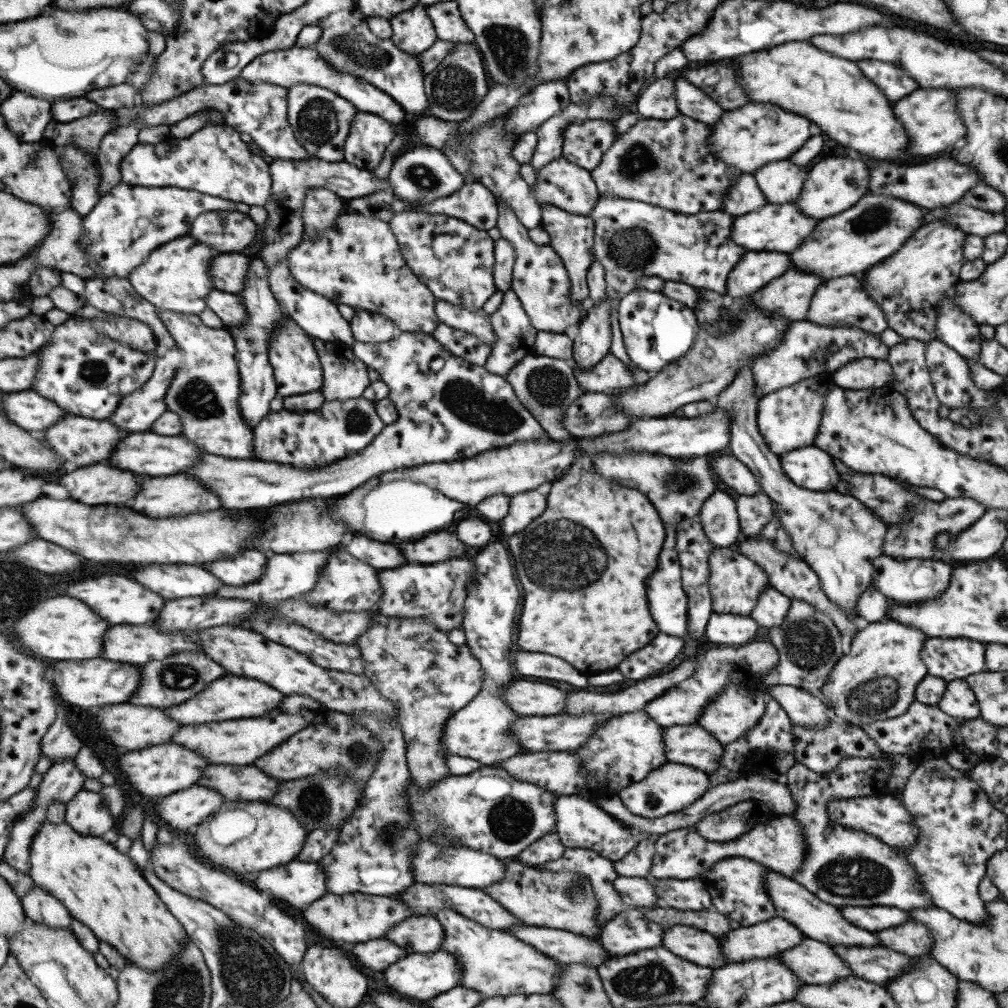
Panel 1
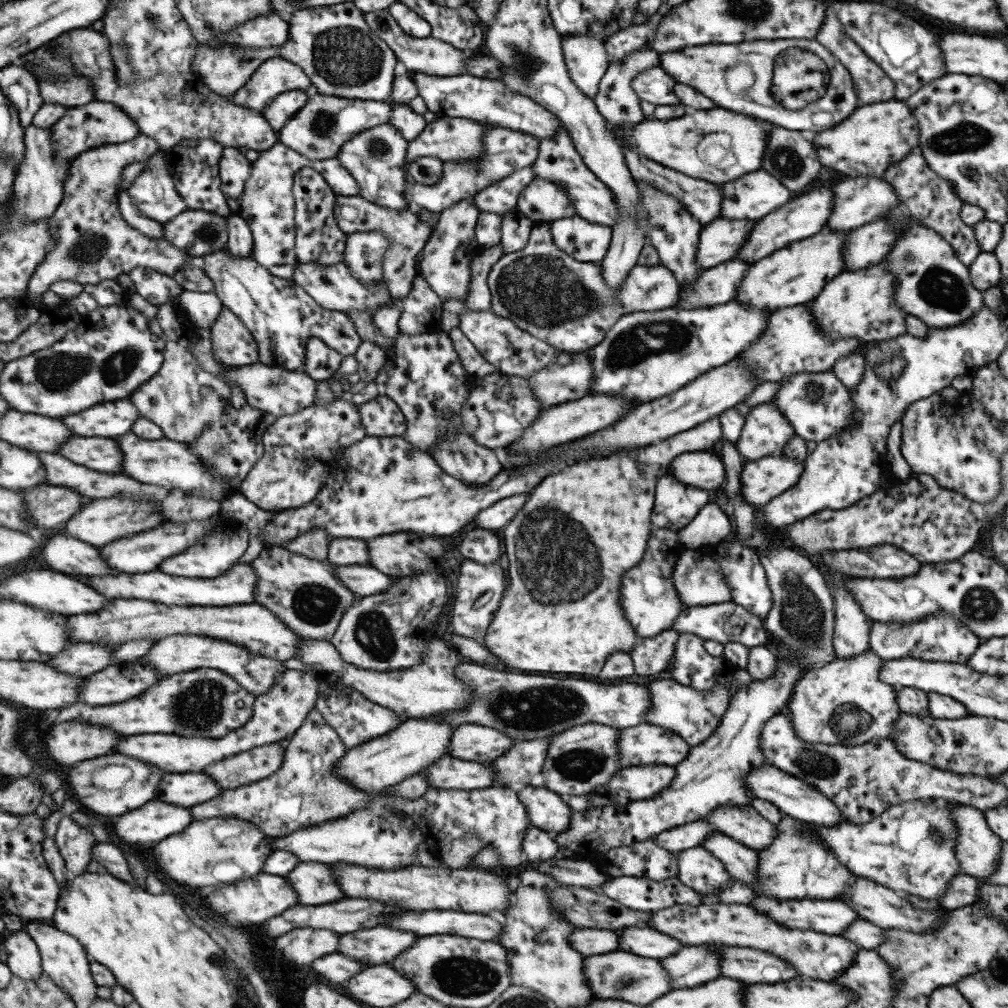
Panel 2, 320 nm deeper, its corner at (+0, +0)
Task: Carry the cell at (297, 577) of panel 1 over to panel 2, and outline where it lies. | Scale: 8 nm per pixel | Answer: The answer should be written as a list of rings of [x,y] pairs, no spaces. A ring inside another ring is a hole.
[[[236,563],[223,574],[215,578],[177,578],[167,576],[161,572],[147,572],[147,574],[117,574],[117,576],[103,576],[103,578],[89,578],[91,586],[106,598],[135,599],[157,602],[167,606],[229,606],[239,603],[251,603],[254,595],[256,576],[252,568],[246,563]]]

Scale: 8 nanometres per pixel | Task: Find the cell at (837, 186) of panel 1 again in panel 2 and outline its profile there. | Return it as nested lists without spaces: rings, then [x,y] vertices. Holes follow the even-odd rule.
[[[828,185],[813,187],[812,190],[807,193],[793,195],[783,206],[762,216],[753,223],[747,238],[740,246],[735,257],[747,264],[751,264],[787,246],[790,242],[809,238],[817,234],[825,229],[827,217],[831,212],[831,205],[832,192]]]

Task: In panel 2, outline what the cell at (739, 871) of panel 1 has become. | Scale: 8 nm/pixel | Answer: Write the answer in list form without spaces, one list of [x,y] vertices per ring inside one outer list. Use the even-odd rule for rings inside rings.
[[[699,846],[677,852],[677,871],[677,879],[685,886],[695,890],[695,893],[705,894],[705,896],[707,894],[719,894],[719,889],[722,889],[722,886],[726,885],[730,878],[729,874],[723,869],[723,864]]]

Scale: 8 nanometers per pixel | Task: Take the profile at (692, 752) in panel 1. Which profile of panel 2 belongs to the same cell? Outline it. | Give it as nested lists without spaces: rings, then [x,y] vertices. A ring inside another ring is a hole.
[[[639,723],[618,729],[618,765],[620,768],[647,765],[674,767],[687,756],[690,746],[671,730]]]

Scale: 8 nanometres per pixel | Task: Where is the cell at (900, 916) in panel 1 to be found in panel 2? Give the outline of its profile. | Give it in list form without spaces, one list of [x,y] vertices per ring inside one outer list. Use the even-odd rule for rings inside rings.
[[[753,898],[748,904],[749,907],[766,914],[781,926],[797,928],[797,930],[815,930],[821,934],[841,934],[851,922],[858,918],[858,914],[851,907],[845,906],[839,900]]]

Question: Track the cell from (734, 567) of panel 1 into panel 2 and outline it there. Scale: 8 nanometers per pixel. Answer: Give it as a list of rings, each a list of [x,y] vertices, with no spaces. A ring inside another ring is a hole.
[[[691,551],[681,554],[670,576],[681,604],[707,606],[732,601],[720,566],[706,553],[692,556]]]

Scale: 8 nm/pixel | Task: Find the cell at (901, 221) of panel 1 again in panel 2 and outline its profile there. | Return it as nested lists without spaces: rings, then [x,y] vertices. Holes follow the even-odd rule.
[[[824,229],[809,238],[790,242],[761,260],[752,262],[742,276],[742,282],[732,300],[769,313],[810,302],[828,280],[841,273],[845,237],[843,232]]]

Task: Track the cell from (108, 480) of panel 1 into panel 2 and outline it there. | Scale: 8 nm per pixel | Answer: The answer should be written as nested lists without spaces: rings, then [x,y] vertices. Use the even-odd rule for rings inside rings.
[[[42,484],[23,492],[26,496],[26,510],[34,524],[41,528],[55,528],[61,522],[69,522],[83,505],[92,500],[63,486]]]

